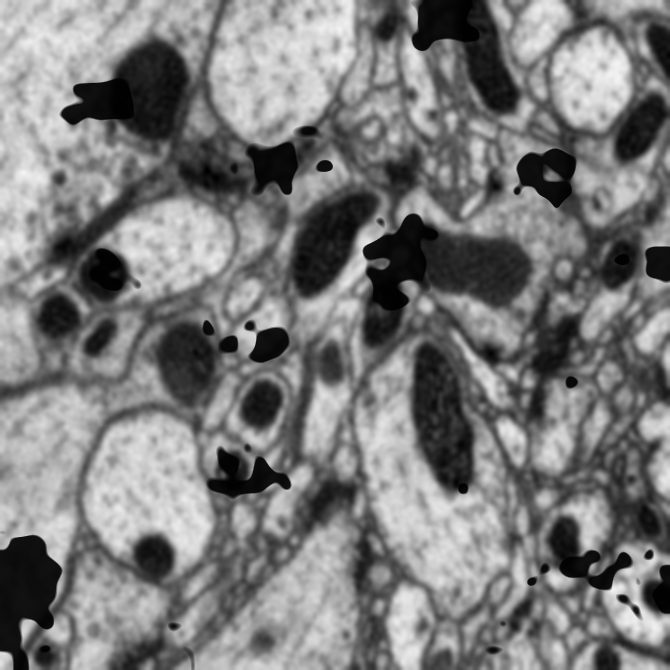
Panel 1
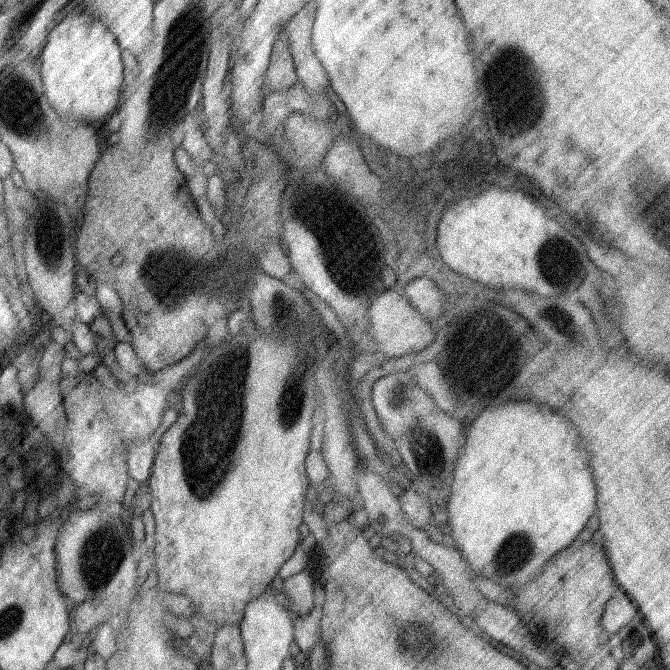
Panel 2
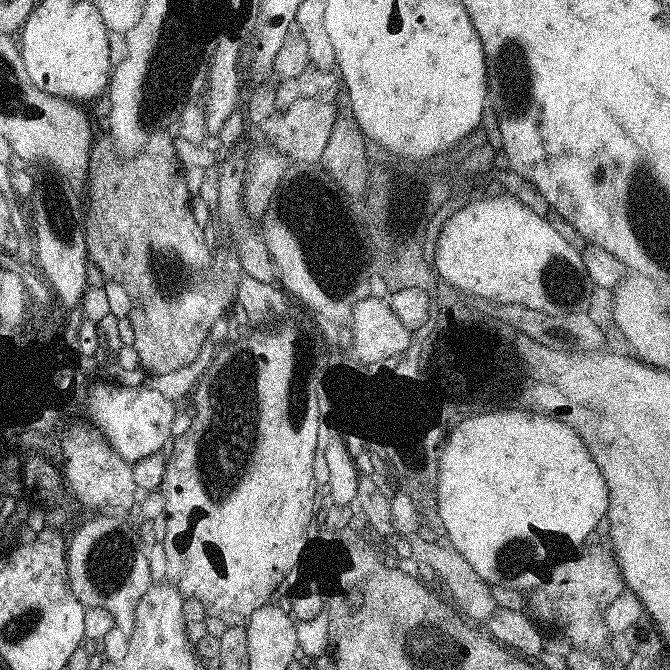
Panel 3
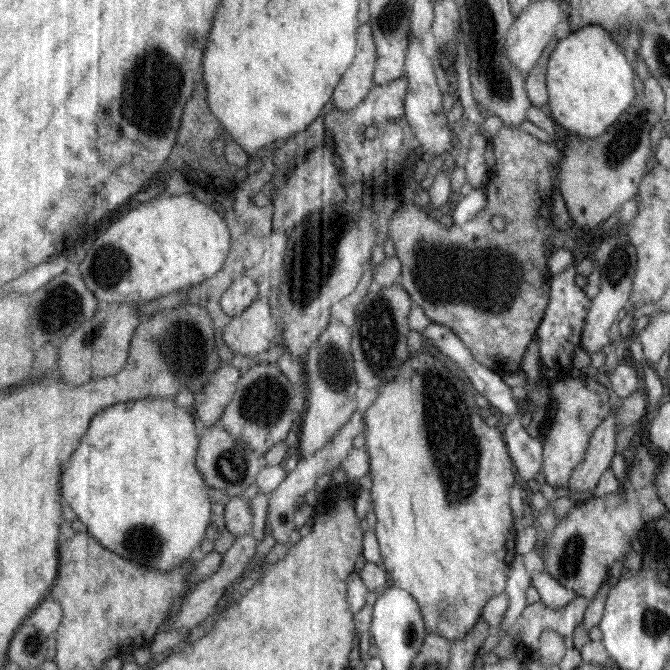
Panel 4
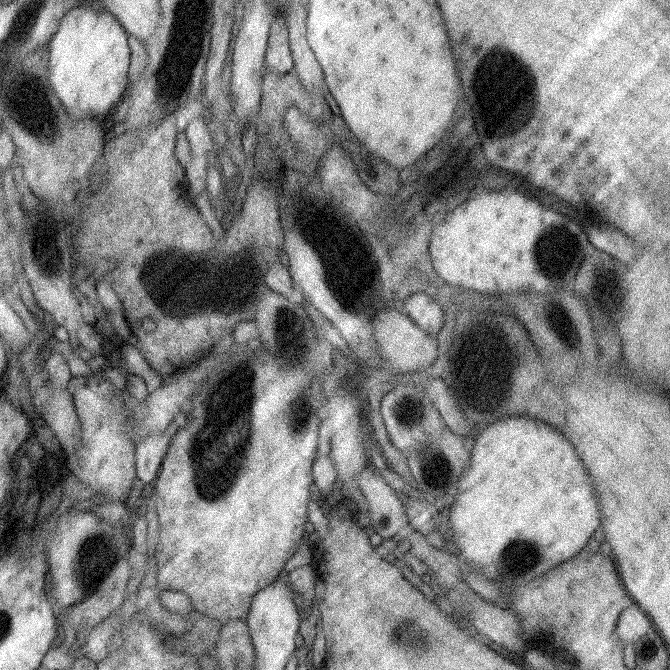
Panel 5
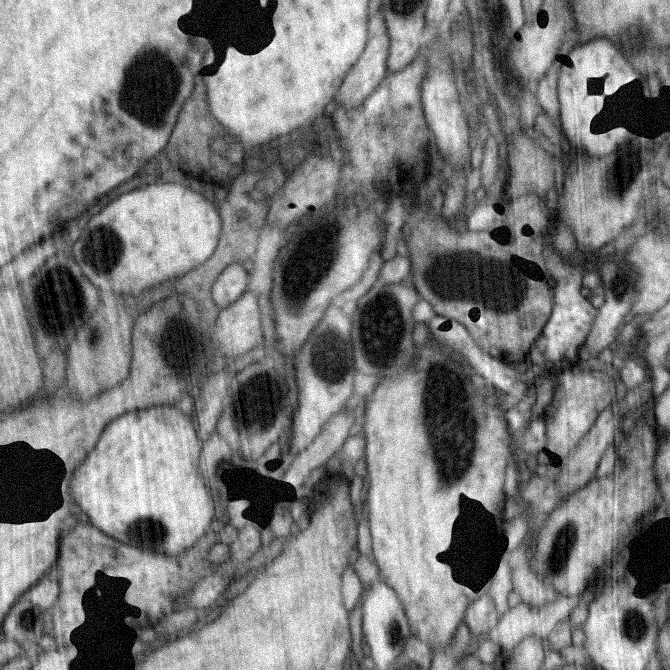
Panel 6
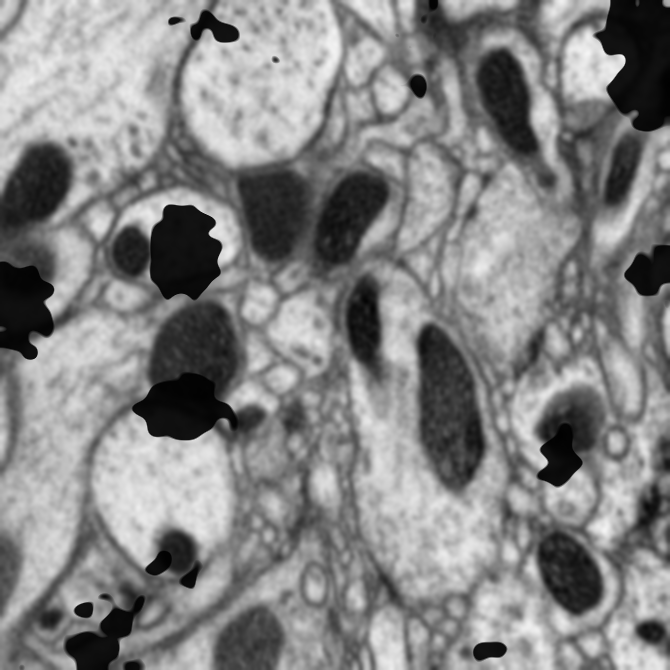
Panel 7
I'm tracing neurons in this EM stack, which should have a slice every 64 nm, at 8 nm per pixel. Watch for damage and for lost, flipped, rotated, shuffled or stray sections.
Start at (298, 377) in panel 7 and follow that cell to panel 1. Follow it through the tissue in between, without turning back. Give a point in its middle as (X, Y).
(259, 413)

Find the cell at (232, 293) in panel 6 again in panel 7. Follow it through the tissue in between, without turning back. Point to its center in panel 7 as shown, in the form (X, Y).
(261, 299)

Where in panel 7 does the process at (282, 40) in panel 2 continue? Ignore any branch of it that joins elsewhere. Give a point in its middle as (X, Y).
(391, 87)

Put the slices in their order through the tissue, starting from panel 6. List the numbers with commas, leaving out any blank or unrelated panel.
6, 4, 1, 5, 2, 3, 7

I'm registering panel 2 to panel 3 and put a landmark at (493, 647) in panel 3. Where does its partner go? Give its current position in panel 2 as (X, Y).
(485, 644)

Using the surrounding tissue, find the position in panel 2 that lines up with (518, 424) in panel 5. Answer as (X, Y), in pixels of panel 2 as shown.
(520, 407)

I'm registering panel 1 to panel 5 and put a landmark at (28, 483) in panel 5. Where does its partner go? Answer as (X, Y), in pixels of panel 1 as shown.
(631, 471)

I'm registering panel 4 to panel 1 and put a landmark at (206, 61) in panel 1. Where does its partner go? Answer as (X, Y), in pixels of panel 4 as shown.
(201, 62)

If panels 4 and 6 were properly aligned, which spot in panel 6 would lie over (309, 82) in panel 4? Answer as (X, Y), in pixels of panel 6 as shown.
(315, 80)

